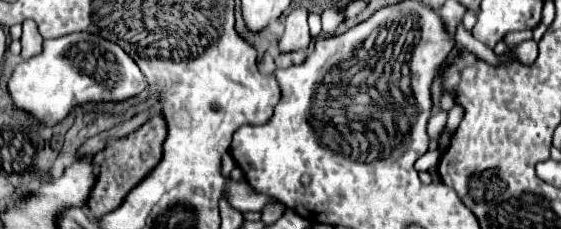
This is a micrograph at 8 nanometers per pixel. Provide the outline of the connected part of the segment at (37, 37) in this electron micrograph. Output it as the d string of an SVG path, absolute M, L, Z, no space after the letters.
M25 21L23 23L23 35L21 35L21 45L23 45L23 51L21 51L21 57L23 59L29 59L37 53L41 53L41 47L43 47L43 37L37 29L37 25L33 21Z

